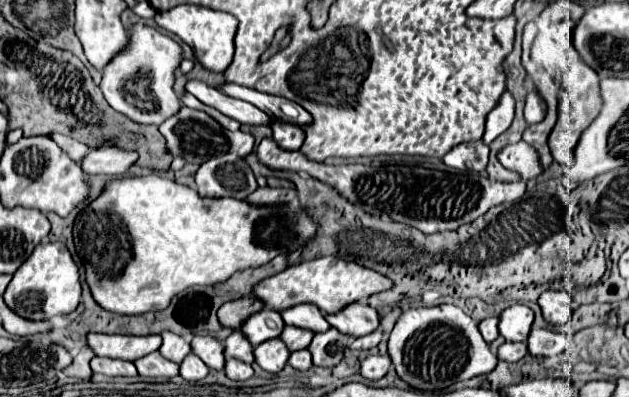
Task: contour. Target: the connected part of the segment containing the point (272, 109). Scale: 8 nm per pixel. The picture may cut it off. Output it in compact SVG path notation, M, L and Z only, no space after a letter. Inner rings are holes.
M230 82L224 84L220 90L226 92L228 96L232 96L232 98L238 98L254 104L256 108L264 110L272 120L288 122L288 124L296 124L296 126L308 126L308 124L312 124L312 116L302 106L298 106L294 102L288 102L286 98L264 94L264 92L250 90L246 86L230 84Z

